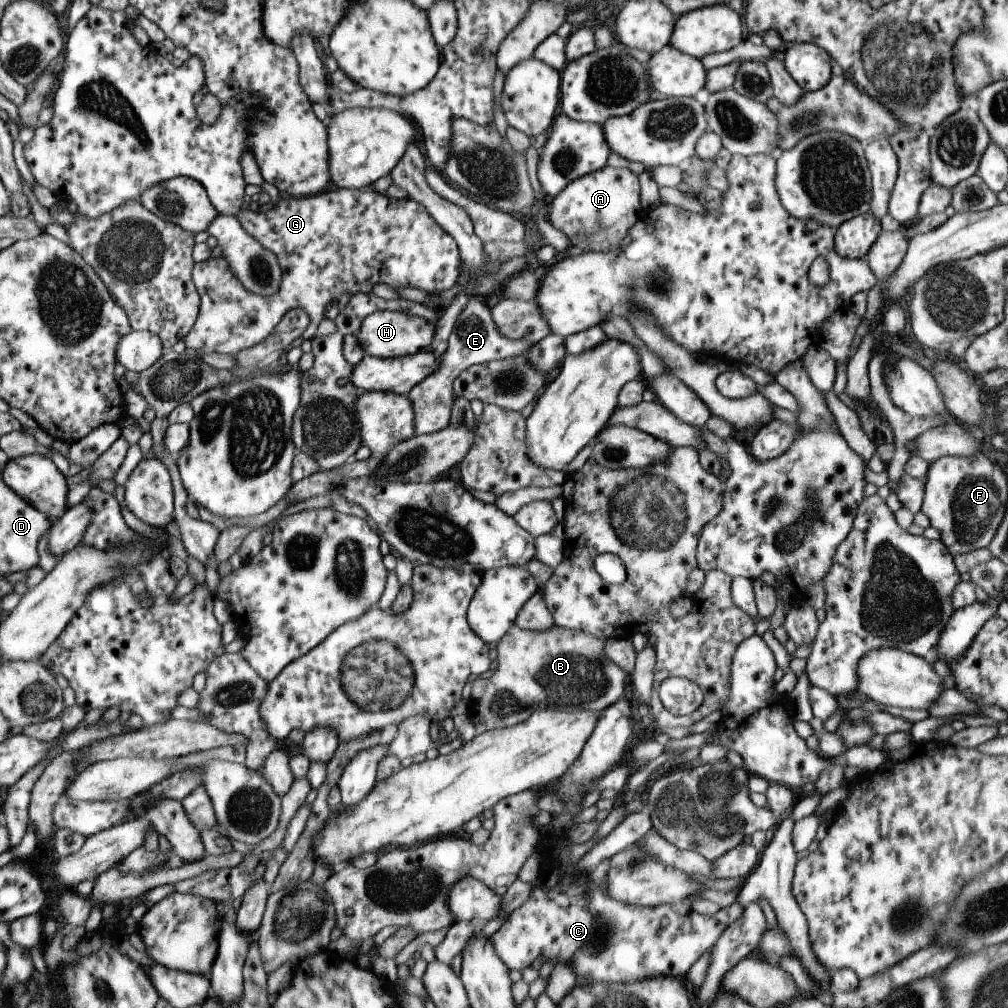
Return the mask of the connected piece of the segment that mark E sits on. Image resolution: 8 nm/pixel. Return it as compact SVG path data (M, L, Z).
M468 295L468 303L454 324L448 348L441 356L442 360L440 360L438 370L414 386L408 394L408 398L414 406L414 434L424 435L438 432L451 423L451 414L455 403L452 384L463 370L472 365L520 356L528 352L532 345L532 342L528 342L528 340L514 340L502 336L494 324L491 304L480 296Z

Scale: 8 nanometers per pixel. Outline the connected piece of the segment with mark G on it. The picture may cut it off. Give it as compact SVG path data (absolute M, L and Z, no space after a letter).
M366 186L364 188L356 189L336 189L331 187L326 192L320 192L320 194L314 194L314 196L302 197L302 198L292 198L288 196L281 196L277 204L270 205L267 209L259 210L255 206L246 207L244 206L236 218L240 221L240 224L244 227L244 230L254 237L254 240L270 250L274 256L276 256L278 264L280 265L282 271L282 280L280 282L280 288L278 292L274 292L272 296L261 296L246 290L240 281L236 280L234 272L230 270L228 262L224 260L224 256L217 258L208 258L206 262L195 263L193 268L193 279L196 285L198 294L201 298L200 303L200 314L194 326L190 329L190 332L183 338L185 342L185 348L187 352L194 354L198 357L203 357L208 354L218 353L218 354L238 354L241 350L256 346L260 342L264 342L266 338L270 336L272 332L277 331L278 324L282 320L289 310L292 309L302 309L306 311L309 316L309 324L306 327L304 338L313 339L316 334L316 330L320 322L325 318L324 313L326 307L331 302L338 301L341 295L347 294L349 298L352 298L354 294L370 294L372 293L373 287L376 284L387 284L392 286L395 290L400 290L400 288L411 288L423 290L427 293L437 293L438 291L448 290L458 283L458 276L460 275L460 264L462 264L461 257L459 256L459 250L457 249L457 242L448 234L441 226L428 214L428 210L425 210L422 204L418 204L416 200L410 198L405 199L390 199L386 191L385 192L374 192L372 186Z

